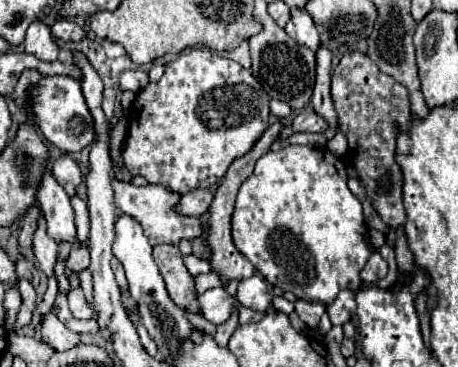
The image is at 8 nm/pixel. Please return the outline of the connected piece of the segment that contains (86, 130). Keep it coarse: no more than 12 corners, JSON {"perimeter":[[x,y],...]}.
{"perimeter":[[43,77],[27,113],[63,153],[95,139],[79,81]]}

